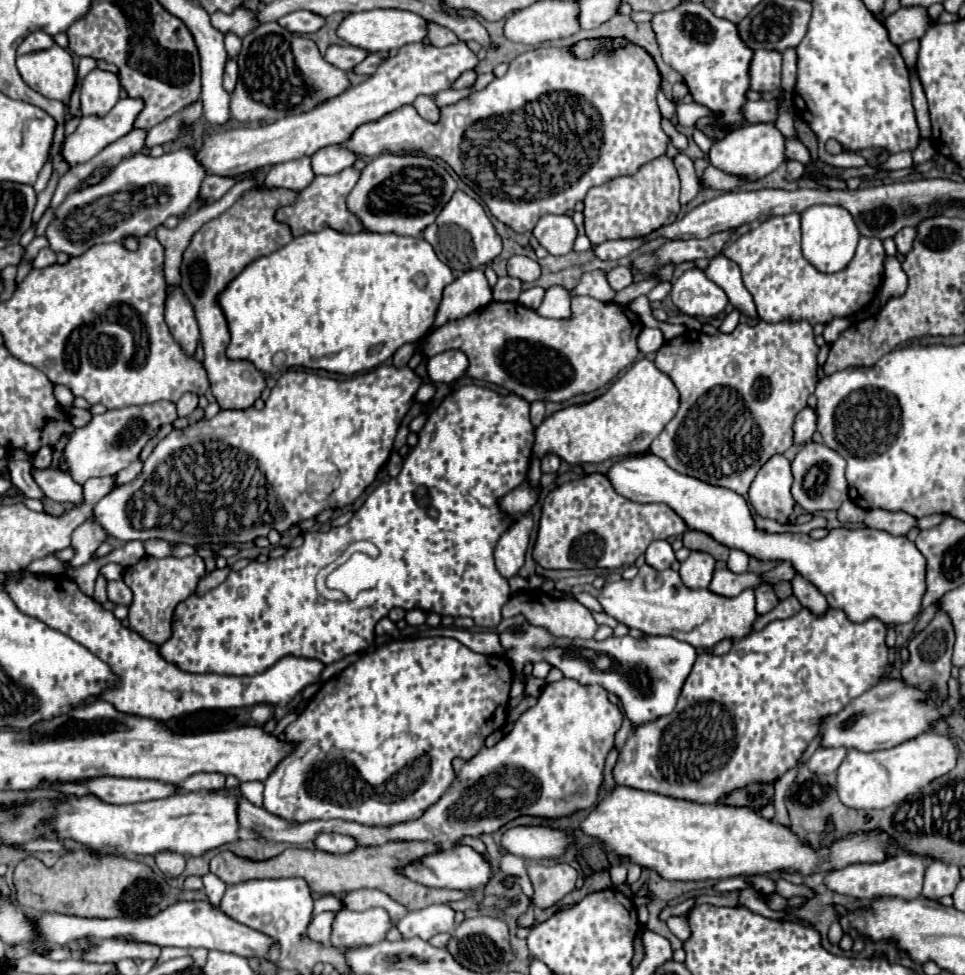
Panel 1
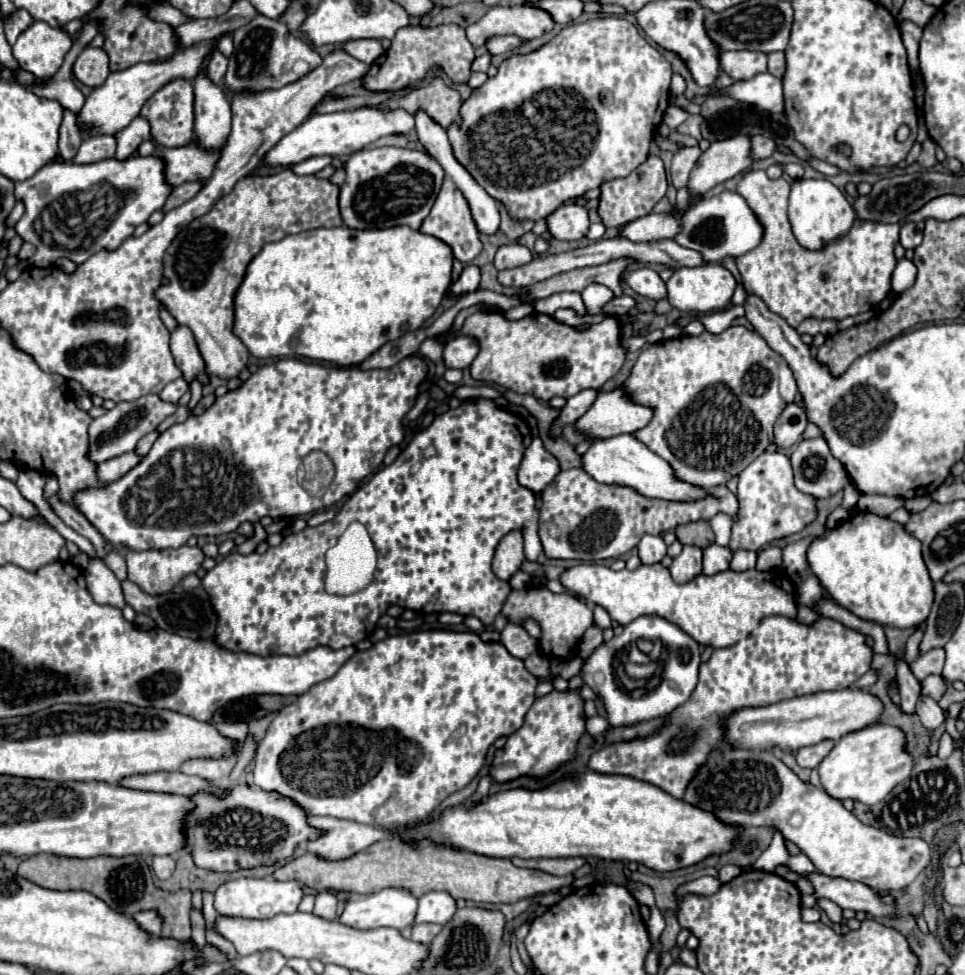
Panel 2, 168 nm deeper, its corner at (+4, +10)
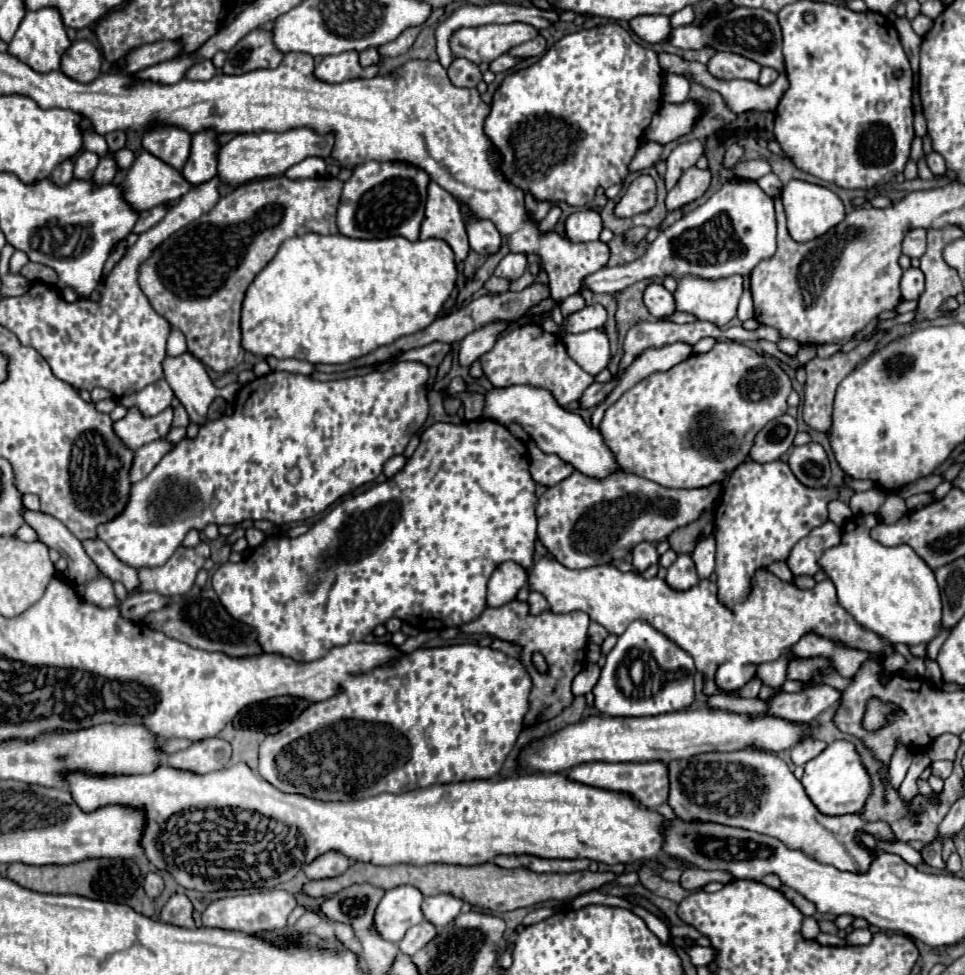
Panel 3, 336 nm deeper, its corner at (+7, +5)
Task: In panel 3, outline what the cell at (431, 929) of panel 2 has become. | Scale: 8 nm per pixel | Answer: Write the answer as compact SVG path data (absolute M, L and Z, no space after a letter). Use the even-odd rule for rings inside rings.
M423 921L423 923L411 927L411 929L405 933L403 941L399 943L399 949L401 949L403 953L407 953L407 955L415 955L415 953L417 953L423 945L427 945L435 935L437 935L437 927L435 927L433 923L429 923L429 921Z

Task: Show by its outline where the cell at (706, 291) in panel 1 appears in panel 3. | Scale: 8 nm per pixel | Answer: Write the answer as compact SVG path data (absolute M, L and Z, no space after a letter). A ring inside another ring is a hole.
M733 275L717 281L683 277L675 291L677 311L695 315L717 327L725 327L737 315L737 303L743 293L743 277Z

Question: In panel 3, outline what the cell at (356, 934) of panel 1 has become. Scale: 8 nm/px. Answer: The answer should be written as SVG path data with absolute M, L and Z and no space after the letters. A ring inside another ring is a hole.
M411 885L389 889L375 913L375 925L381 937L391 943L399 943L409 927L425 919L421 911L421 901L421 891L413 889Z

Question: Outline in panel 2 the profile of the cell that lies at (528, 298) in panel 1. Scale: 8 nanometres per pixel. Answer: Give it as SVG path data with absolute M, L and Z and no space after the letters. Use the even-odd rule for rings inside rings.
M588 284L588 288L584 288L580 292L580 296L584 300L586 314L596 316L596 314L602 312L602 306L606 306L614 298L614 292L608 286L602 286L602 284Z

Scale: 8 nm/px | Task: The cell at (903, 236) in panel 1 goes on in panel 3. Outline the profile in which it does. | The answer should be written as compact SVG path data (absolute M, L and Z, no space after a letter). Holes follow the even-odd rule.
M913 229L903 239L903 255L919 259L925 253L925 229Z

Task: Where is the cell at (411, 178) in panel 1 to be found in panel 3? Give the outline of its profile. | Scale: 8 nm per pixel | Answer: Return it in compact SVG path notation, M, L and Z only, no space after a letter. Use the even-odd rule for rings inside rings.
M367 161L355 167L351 179L345 181L337 211L339 233L355 239L385 239L401 235L409 241L417 241L425 213L427 185L429 175L413 165L397 161Z

